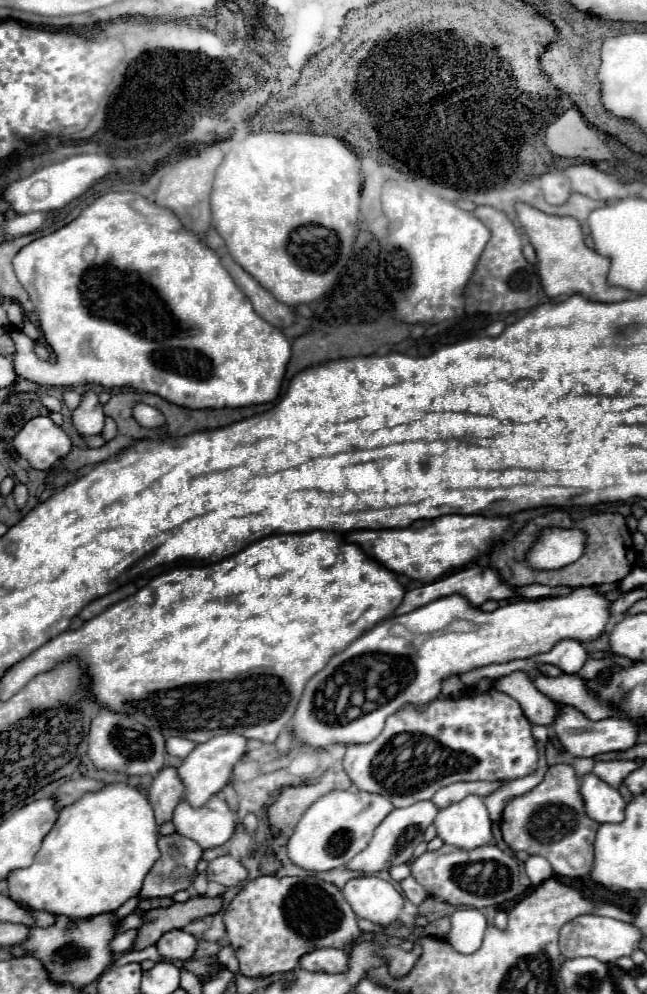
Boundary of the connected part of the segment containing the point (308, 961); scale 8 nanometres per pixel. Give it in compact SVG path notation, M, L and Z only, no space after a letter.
M315 949L309 955L303 955L299 967L313 973L345 973L347 967L347 953L341 949Z

